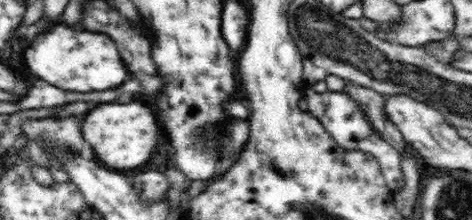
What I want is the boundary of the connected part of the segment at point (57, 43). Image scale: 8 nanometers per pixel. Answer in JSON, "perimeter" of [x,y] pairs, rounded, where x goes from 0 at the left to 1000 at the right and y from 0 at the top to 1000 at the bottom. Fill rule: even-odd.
{"perimeter":[[[133,105],[110,118],[102,145],[81,150],[72,182],[72,200],[53,218],[57,295],[68,336],[119,386],[119,400],[157,418],[216,418],[254,391],[271,355],[271,318],[246,227],[246,195],[227,155],[157,145],[157,118]]]}

